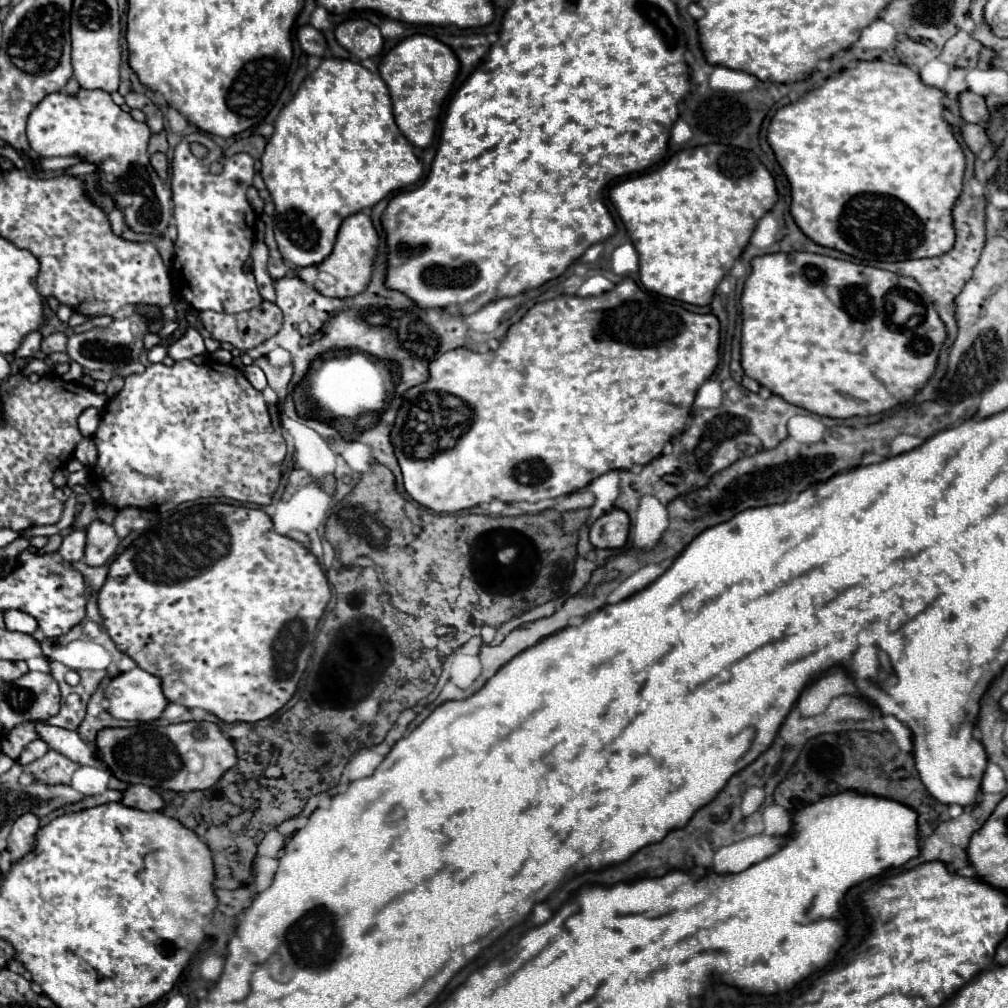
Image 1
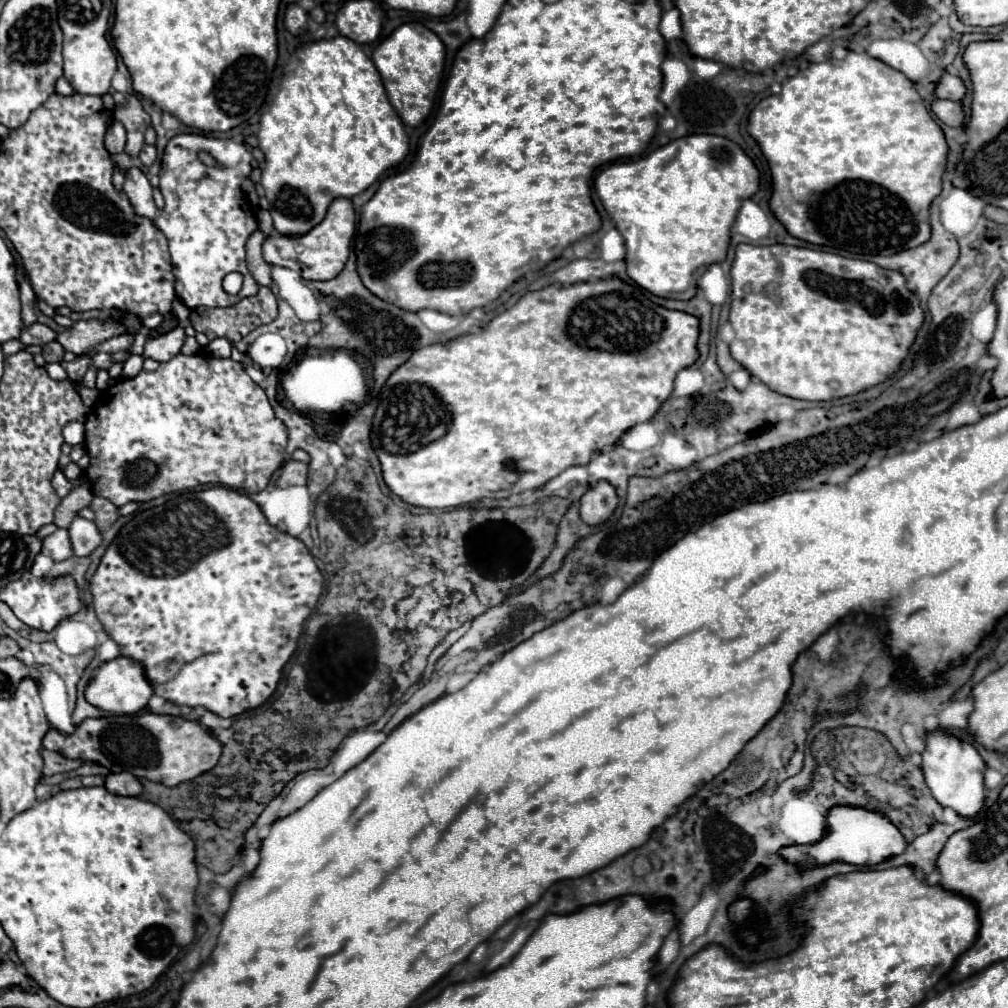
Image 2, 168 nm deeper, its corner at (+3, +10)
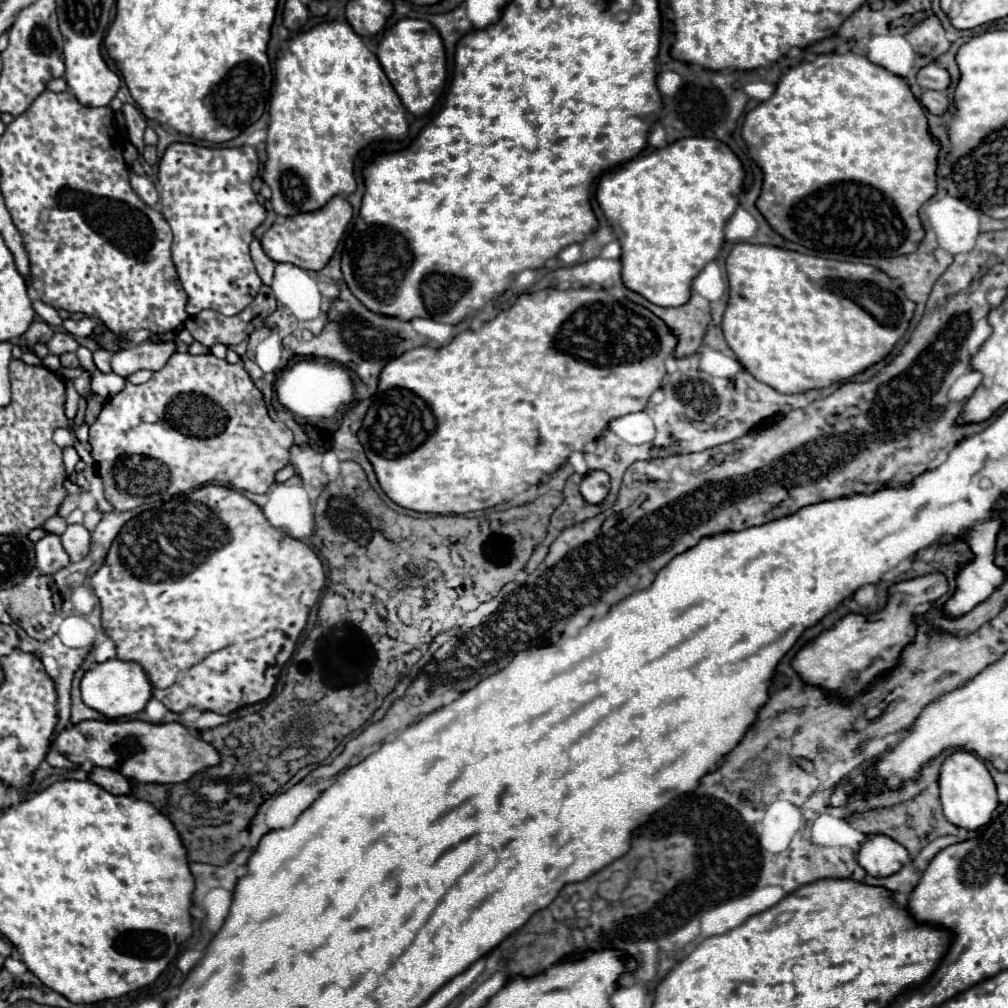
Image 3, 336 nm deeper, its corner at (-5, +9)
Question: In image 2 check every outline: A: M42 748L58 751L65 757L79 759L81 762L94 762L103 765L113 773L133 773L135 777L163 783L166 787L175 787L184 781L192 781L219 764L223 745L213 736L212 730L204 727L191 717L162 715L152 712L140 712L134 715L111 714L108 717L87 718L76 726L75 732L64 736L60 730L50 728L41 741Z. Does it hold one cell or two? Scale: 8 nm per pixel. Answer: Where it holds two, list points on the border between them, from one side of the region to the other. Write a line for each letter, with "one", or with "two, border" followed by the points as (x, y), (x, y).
A: one

